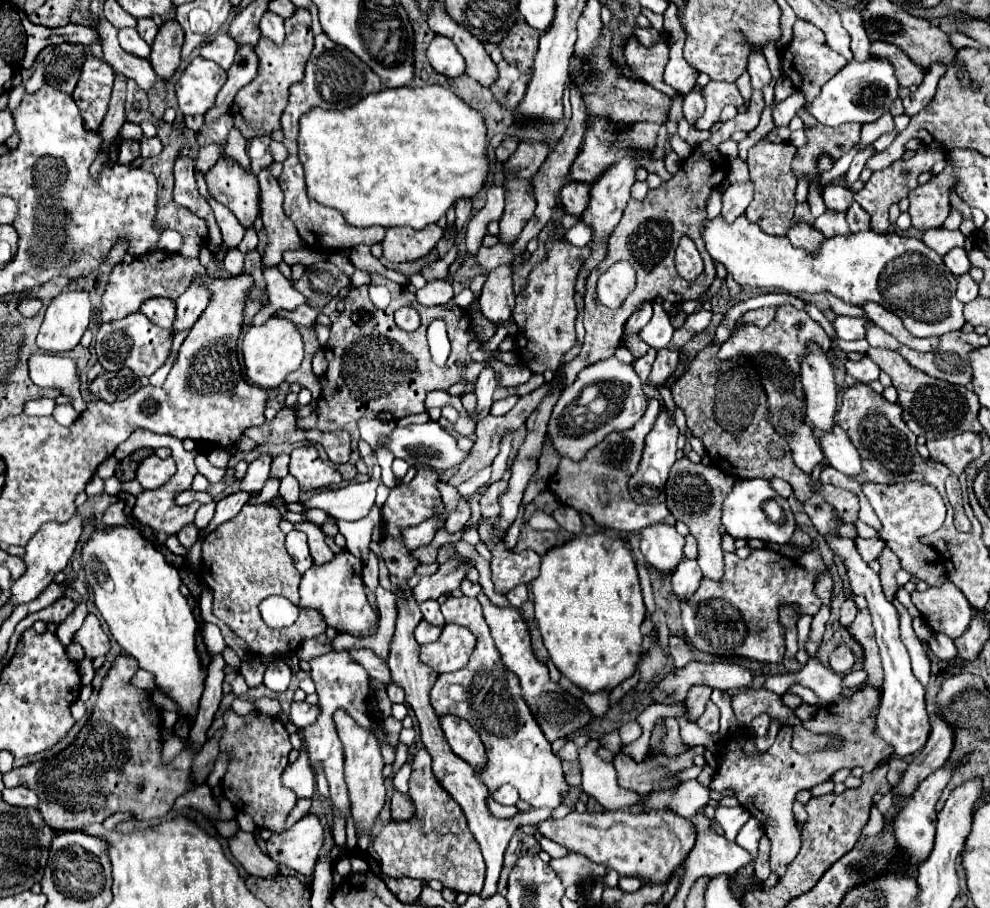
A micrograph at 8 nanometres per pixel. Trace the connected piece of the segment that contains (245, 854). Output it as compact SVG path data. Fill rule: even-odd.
M239 830L229 840L229 848L231 848L233 856L241 862L241 866L247 870L247 874L257 876L257 878L275 878L281 874L279 864L271 856L267 856L259 850L255 836L251 832Z

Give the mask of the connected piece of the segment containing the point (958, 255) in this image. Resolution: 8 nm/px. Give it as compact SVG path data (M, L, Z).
M953 248L949 254L943 256L943 260L945 260L947 268L949 268L955 276L967 274L967 272L971 270L971 262L969 262L965 250L961 250L961 248Z

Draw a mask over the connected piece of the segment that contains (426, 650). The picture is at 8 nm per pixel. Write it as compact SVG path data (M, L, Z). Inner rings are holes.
M447 624L437 644L427 644L421 648L421 660L439 674L455 672L469 662L475 644L475 636L467 628Z

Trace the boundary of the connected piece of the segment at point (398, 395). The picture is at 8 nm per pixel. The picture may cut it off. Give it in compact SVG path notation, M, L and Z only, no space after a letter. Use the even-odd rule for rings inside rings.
M371 274L371 284L373 286L387 286L391 290L391 304L385 310L379 310L371 304L367 288L369 286L359 286L349 290L349 294L343 298L345 310L343 312L333 312L331 318L331 338L325 346L325 358L327 358L327 380L329 386L323 390L319 398L319 410L313 412L307 418L299 418L297 426L301 430L347 430L351 434L351 458L345 464L333 464L341 474L343 480L353 480L357 474L355 462L359 460L359 430L357 430L357 420L361 416L367 418L377 418L377 420L399 420L411 414L421 414L425 412L425 396L431 390L449 390L459 378L465 378L467 382L475 382L479 376L479 370L487 366L487 362L473 362L467 344L471 340L477 340L479 334L475 332L473 320L467 310L459 308L453 298L447 304L441 306L423 306L417 302L417 296L407 290L407 286L399 286L391 280L387 280L381 274ZM401 306L413 306L421 314L421 326L417 332L405 332L401 330L393 314ZM443 318L447 322L447 332L449 332L449 342L451 342L451 354L449 360L443 368L435 366L429 354L427 346L427 326L431 320ZM457 360L465 360L469 366L465 370L457 368Z

